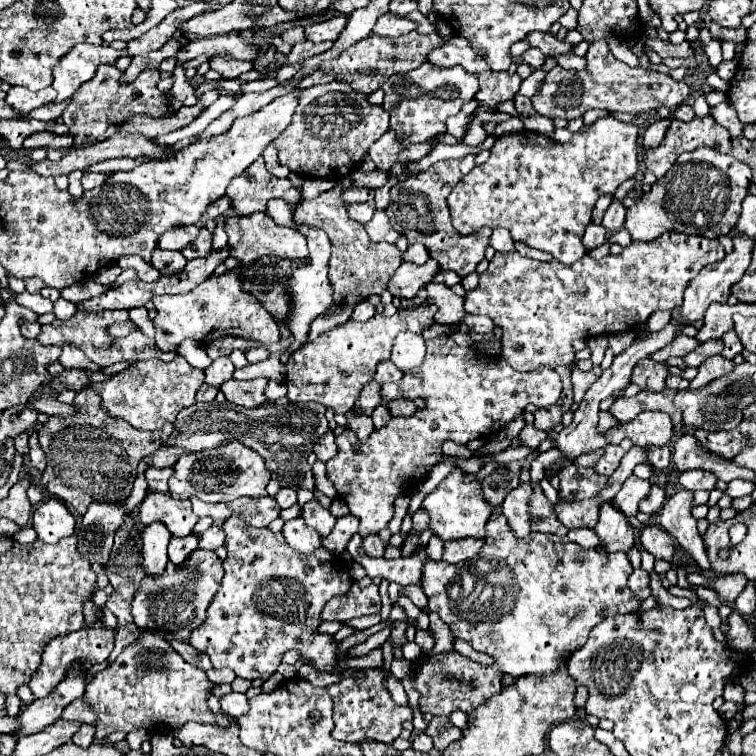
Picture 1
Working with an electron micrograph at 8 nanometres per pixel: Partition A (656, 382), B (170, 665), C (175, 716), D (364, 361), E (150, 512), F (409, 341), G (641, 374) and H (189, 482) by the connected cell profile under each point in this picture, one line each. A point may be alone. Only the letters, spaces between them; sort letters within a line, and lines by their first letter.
A G
B C
D
E
F
H

